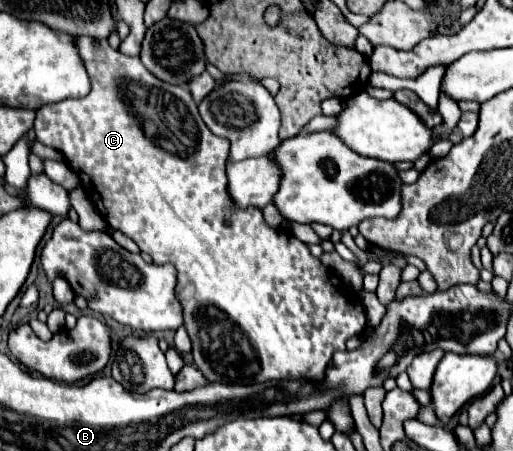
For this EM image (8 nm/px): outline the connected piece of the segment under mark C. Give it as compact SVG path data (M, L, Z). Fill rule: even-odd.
M77 36L73 38L75 46L79 48L79 56L87 68L89 80L91 80L91 92L85 98L77 100L63 100L59 104L45 104L37 110L35 118L35 132L37 140L43 144L59 150L65 156L65 162L69 168L81 178L83 190L89 194L91 202L97 206L101 216L107 220L107 224L113 230L121 230L125 236L129 236L141 252L149 254L153 262L157 264L173 264L177 268L177 298L183 306L185 316L185 328L193 340L193 358L197 368L207 376L211 382L225 382L225 384L253 384L263 380L323 380L323 372L327 372L327 364L331 364L331 356L337 350L345 350L345 342L361 334L367 326L365 308L359 298L359 294L349 288L335 272L325 268L317 258L313 258L307 250L307 246L297 240L291 232L269 228L263 222L263 214L257 208L237 210L227 194L227 178L225 178L225 162L229 156L229 142L225 138L215 136L209 132L205 122L201 120L197 112L197 104L189 92L189 88L173 86L167 82L161 82L155 78L137 56L123 56L119 50L111 48L107 40L91 40L91 36Z

